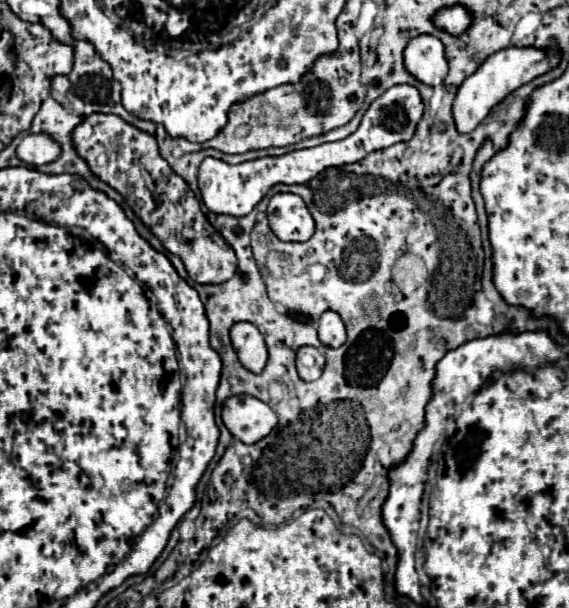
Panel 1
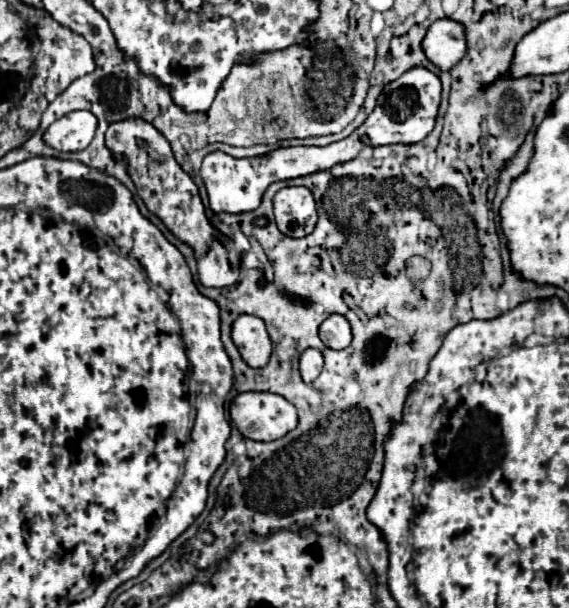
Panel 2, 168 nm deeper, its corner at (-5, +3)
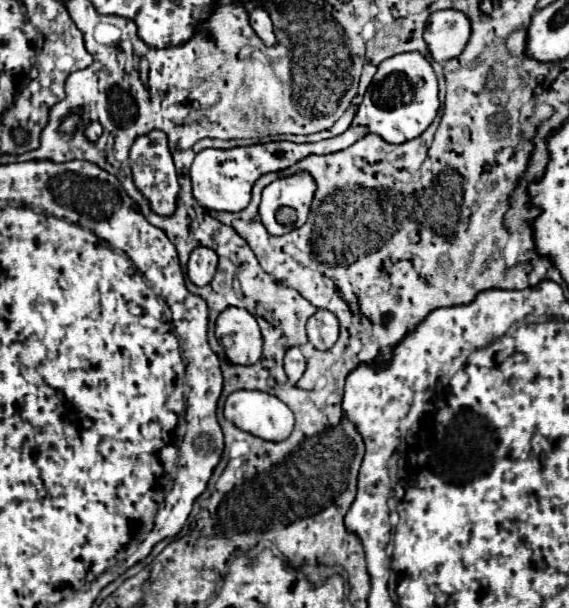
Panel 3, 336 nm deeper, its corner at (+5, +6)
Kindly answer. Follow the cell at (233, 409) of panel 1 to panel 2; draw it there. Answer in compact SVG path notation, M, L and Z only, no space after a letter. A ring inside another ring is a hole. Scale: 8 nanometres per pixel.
M247 392L239 394L229 408L233 424L239 428L239 432L245 438L259 440L259 442L271 442L277 438L283 438L289 430L297 426L297 410L293 404L289 404L283 396L271 394L271 392Z

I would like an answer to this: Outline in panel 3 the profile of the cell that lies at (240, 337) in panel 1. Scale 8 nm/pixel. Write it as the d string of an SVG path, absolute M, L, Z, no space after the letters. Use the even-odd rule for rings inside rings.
M227 307L225 311L221 311L217 317L215 335L219 339L229 335L233 339L233 345L225 349L225 355L231 363L253 365L259 361L263 337L255 317L247 309Z

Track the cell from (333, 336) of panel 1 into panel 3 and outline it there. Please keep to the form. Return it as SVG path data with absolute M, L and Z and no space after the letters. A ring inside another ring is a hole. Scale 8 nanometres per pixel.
M317 311L309 321L307 321L307 337L313 343L315 349L325 351L335 345L339 337L339 321L333 313L329 311Z

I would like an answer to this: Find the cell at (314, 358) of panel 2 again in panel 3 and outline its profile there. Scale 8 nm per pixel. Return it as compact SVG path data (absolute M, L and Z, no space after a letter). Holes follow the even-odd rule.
M291 347L287 353L285 353L285 373L289 377L291 383L297 383L301 379L301 375L305 373L305 357L301 353L299 347Z

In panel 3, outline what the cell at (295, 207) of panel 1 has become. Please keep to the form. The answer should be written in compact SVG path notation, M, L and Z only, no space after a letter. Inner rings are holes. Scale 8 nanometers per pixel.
M305 171L289 175L289 177L279 177L273 183L269 183L263 189L263 199L261 199L261 205L259 205L259 215L261 215L261 221L263 221L265 229L271 235L285 235L293 229L301 227L307 221L315 189L317 189L315 179Z

